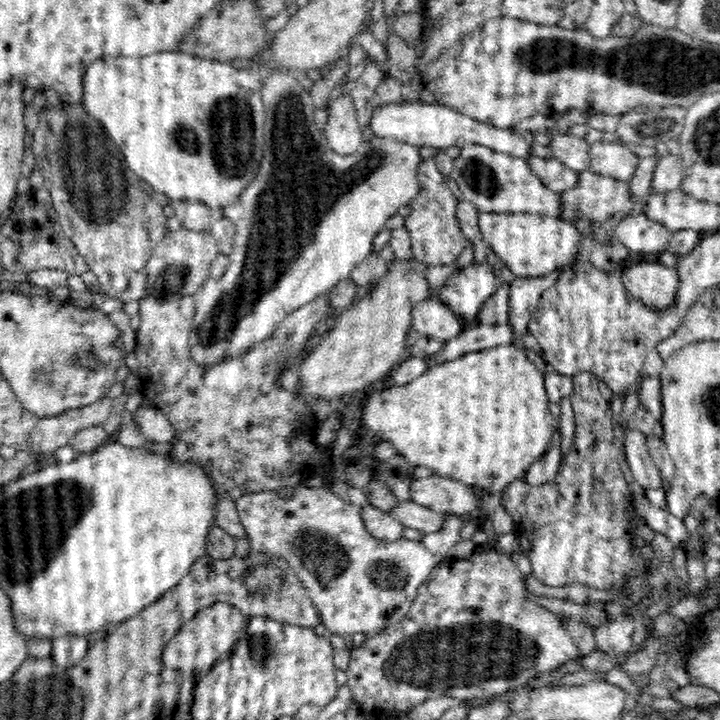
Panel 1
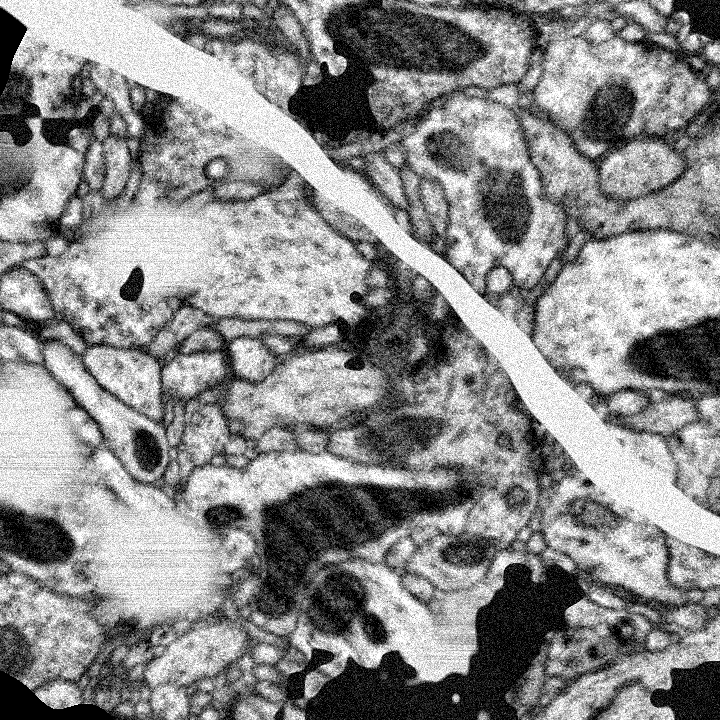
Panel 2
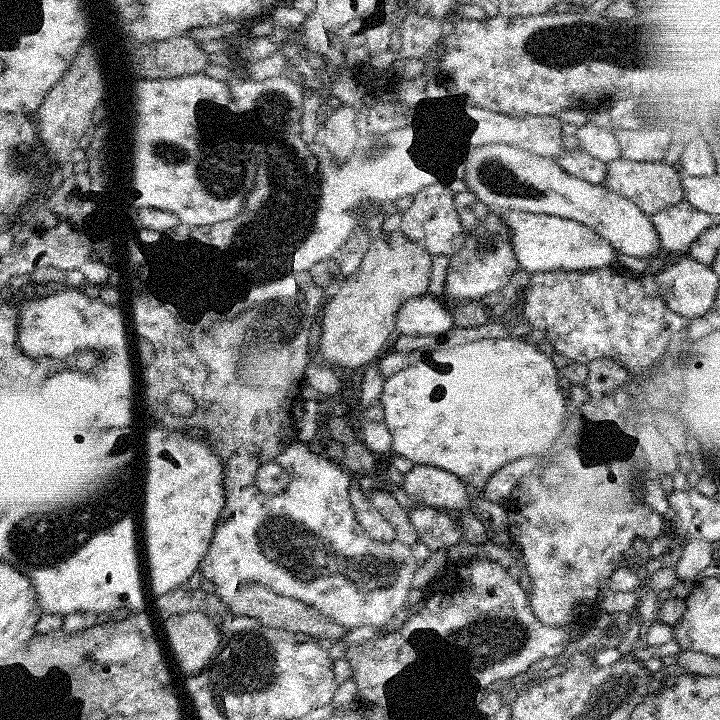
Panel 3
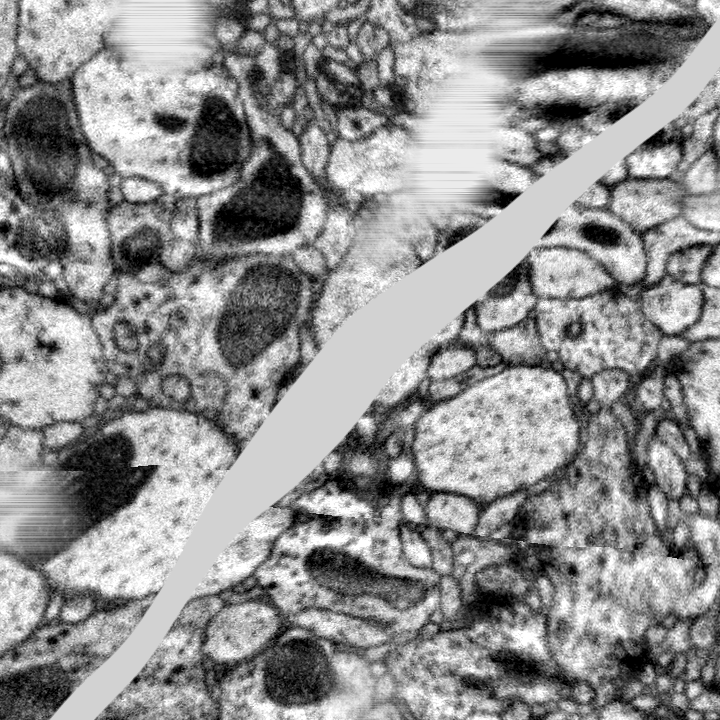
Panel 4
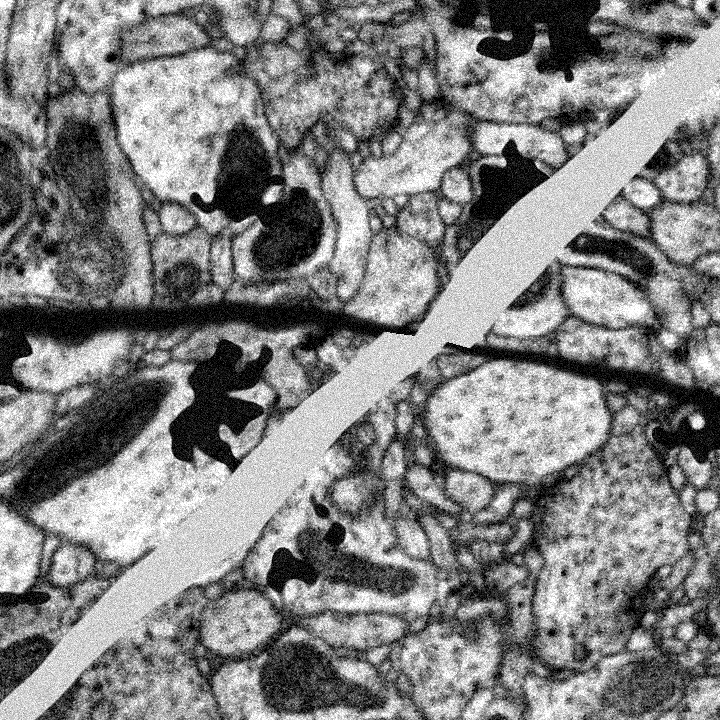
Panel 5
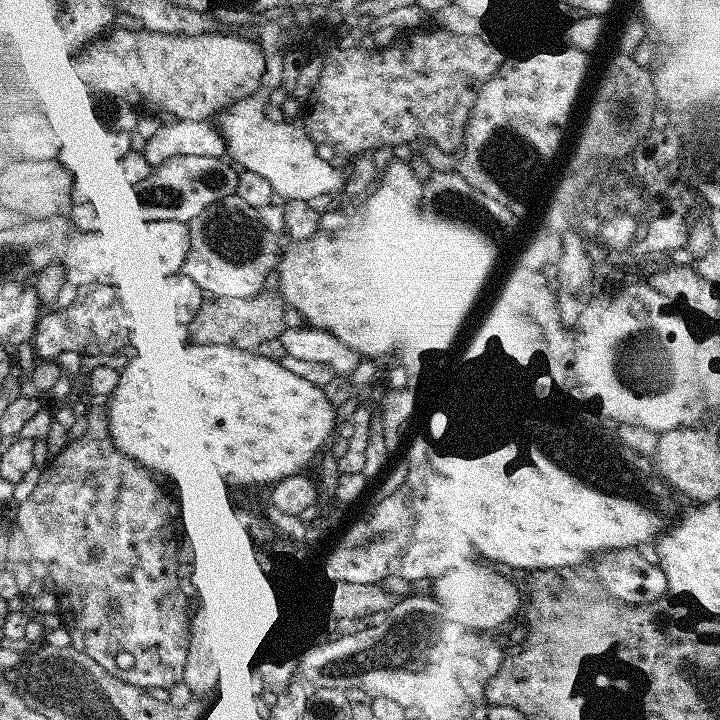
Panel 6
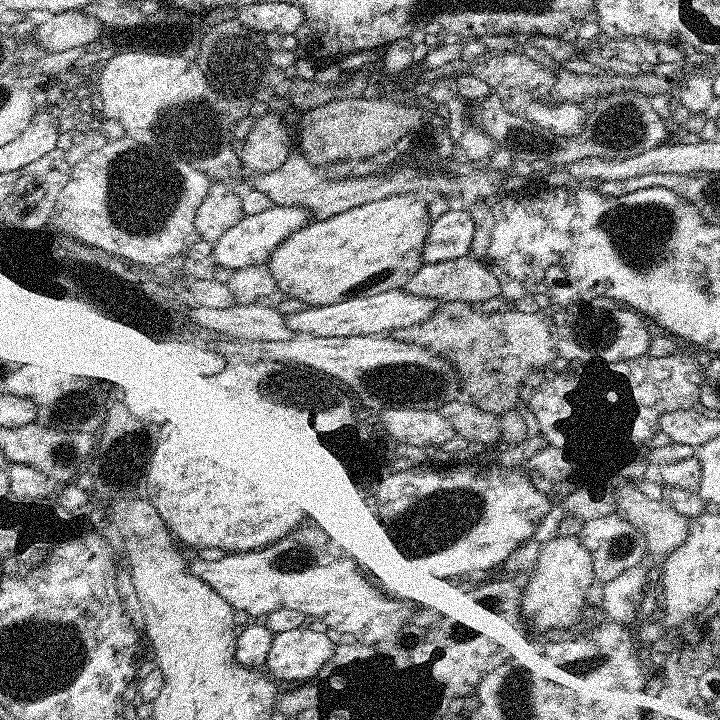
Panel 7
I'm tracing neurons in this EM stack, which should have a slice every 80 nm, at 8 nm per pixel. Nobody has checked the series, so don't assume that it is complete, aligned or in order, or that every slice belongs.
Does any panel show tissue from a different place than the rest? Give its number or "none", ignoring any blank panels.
7

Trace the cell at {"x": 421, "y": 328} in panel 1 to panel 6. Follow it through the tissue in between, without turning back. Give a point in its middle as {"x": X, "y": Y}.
{"x": 309, "y": 344}

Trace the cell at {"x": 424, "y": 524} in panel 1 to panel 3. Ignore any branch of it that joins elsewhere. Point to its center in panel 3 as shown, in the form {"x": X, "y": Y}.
{"x": 437, "y": 531}

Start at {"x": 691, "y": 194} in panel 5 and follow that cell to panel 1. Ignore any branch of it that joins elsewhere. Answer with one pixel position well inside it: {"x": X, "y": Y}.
{"x": 615, "y": 160}

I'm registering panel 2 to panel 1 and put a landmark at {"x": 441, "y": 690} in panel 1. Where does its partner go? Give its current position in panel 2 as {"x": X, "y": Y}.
{"x": 439, "y": 15}

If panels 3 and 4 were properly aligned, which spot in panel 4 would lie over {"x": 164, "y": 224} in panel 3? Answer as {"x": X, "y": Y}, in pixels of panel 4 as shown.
{"x": 147, "y": 197}

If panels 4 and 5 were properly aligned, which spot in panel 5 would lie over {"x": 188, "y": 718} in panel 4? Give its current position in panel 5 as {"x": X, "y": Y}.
{"x": 177, "y": 711}

